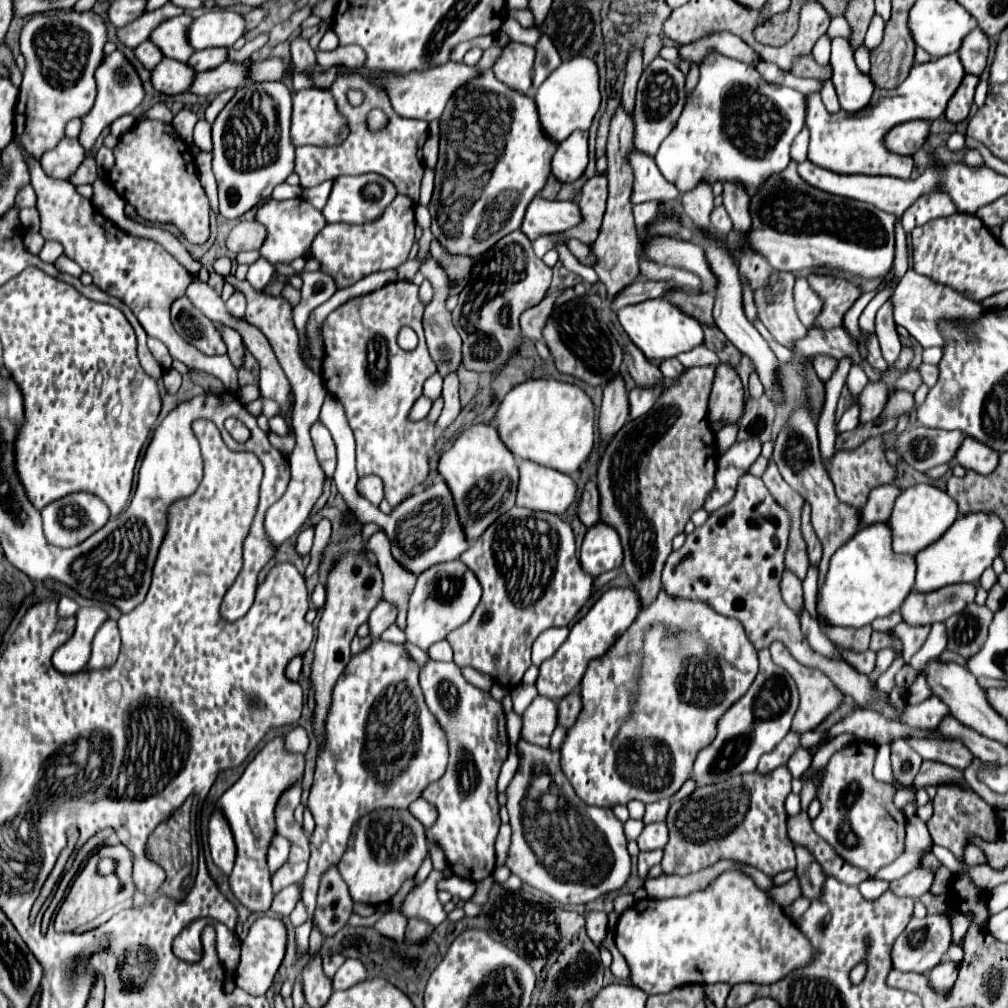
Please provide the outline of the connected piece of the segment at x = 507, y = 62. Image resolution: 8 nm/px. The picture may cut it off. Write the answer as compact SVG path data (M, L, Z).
M509 43L503 47L499 59L493 63L493 73L505 85L527 93L531 87L531 67L535 59L535 49L523 43Z

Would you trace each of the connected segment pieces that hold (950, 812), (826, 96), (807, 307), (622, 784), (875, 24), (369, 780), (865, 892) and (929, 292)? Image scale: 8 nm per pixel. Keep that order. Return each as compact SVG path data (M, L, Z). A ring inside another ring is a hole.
M941 783L937 785L937 795L933 799L933 817L927 821L927 829L935 841L935 845L947 847L959 861L963 861L963 847L967 845L967 835L975 833L983 839L995 841L1001 831L995 827L993 807L989 807L971 787Z
M823 81L821 97L823 97L823 103L825 103L825 107L827 107L829 113L835 113L835 111L841 109L841 107L839 107L839 101L837 101L837 93L835 93L831 81Z
M796 279L794 285L794 304L797 315L801 317L801 323L805 327L813 325L813 319L817 317L819 309L821 309L821 301L819 297L811 291L811 287L807 285L807 279Z
M665 589L659 591L659 595L645 607L641 609L639 617L633 621L633 625L629 627L610 647L609 653L602 657L593 659L589 663L589 669L585 671L585 685L581 687L581 701L583 701L583 709L579 713L579 719L575 721L575 725L567 731L565 741L561 743L561 771L565 773L565 777L569 779L569 783L573 785L575 793L587 803L587 805L597 805L597 807L613 807L617 803L627 805L631 799L639 799L643 803L653 803L659 799L669 799L675 791L679 791L679 787L689 779L695 755L701 747L709 745L715 737L715 727L719 717L749 689L749 685L753 683L755 675L757 675L757 649L753 647L753 643L749 641L743 625L737 619L727 619L721 613L717 613L715 609L709 609L709 605L705 605L705 601L689 601L689 599L681 599L681 597L669 597L665 593ZM649 625L653 625L653 633L649 633L647 637L647 629ZM697 633L701 633L703 641L707 643L707 647L715 653L709 653L709 649L701 649L701 637L697 637ZM625 719L629 721L629 729L627 731L619 731L621 725L625 723Z
M875 13L873 19L871 19L871 25L869 25L869 31L865 35L865 45L881 45L881 41L883 41L883 29L885 29L885 23Z
M379 639L359 655L351 657L345 673L341 673L333 689L333 705L329 707L329 717L325 719L325 749L317 755L315 781L307 805L317 823L311 835L311 859L303 879L303 903L309 917L315 909L321 877L329 865L337 865L343 857L353 825L375 809L407 809L421 797L427 785L445 775L447 761L449 747L445 731L437 725L437 717L433 717L425 705L419 687L419 665L409 657L405 647Z
M869 877L869 879L865 879L861 885L859 885L859 891L861 891L861 895L865 897L865 899L877 899L879 895L883 895L885 891L887 891L887 887L889 887L889 881L885 881L885 879L877 879L877 877Z
M907 271L905 277L895 285L893 295L889 297L891 305L893 305L893 319L897 325L907 327L907 331L923 345L923 347L933 347L933 345L941 345L941 335L935 327L937 319L949 317L949 319L957 319L957 317L977 317L981 315L981 311L985 311L985 307L981 303L975 303L971 299L967 299L965 295L953 291L947 285L935 283L933 279L919 275L915 271Z

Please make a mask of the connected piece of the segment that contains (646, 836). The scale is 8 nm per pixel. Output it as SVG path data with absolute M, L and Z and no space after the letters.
M663 821L643 827L643 833L637 839L641 851L655 851L667 845L667 825Z

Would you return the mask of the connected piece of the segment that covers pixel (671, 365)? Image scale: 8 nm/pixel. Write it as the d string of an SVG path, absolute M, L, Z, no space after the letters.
M665 359L665 361L661 361L659 369L661 369L661 373L665 377L675 377L675 375L679 375L683 371L683 365L677 359Z

